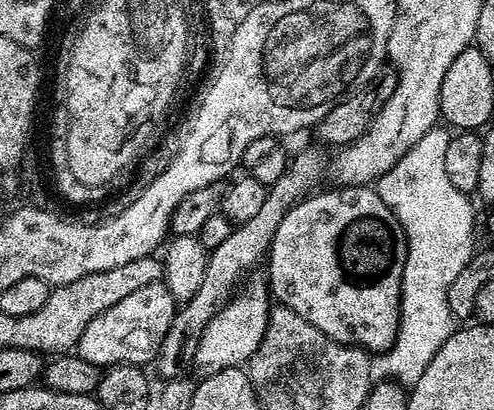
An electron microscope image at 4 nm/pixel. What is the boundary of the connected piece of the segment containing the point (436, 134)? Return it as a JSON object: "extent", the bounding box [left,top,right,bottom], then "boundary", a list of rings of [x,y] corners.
{"extent":[375,126,475,385],"boundary":[[[444,126],[433,127],[415,141],[413,148],[390,171],[375,180],[377,196],[395,213],[405,234],[397,340],[388,351],[376,356],[375,371],[402,385],[417,383],[419,377],[423,377],[423,369],[431,365],[431,357],[435,357],[443,341],[453,335],[455,316],[449,308],[447,293],[451,281],[459,277],[475,254],[474,200],[451,185],[443,161],[447,158],[450,138],[450,132]]]}

